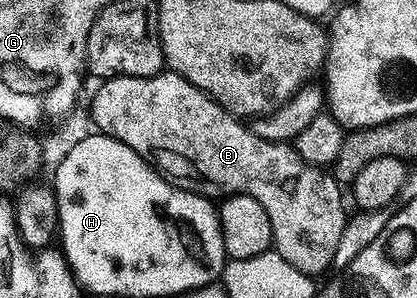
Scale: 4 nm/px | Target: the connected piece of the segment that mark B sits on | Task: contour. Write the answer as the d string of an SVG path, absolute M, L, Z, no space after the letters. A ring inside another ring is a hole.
M163 70L154 76L111 76L99 84L102 85L95 90L94 101L90 104L90 116L101 135L116 138L124 142L124 146L136 150L140 158L147 160L178 188L207 198L256 198L256 202L264 206L268 222L272 222L273 251L280 253L296 270L318 278L326 267L334 264L348 211L344 208L343 189L329 171L304 162L289 143L260 138L247 125L245 128L239 117L221 108L207 92L201 92L175 72Z

